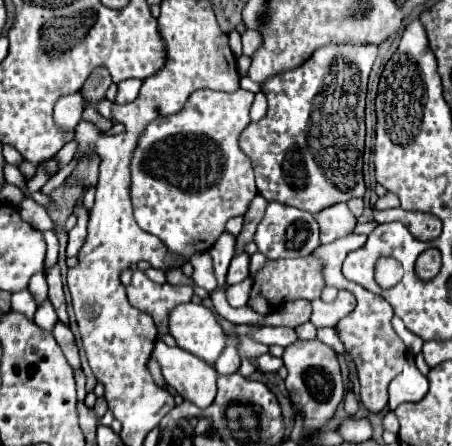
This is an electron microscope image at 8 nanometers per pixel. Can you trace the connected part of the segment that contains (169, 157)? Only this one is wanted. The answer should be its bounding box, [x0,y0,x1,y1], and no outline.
[130,88,258,260]

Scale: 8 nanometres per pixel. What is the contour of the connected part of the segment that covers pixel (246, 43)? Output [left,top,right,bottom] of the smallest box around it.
[242,30,262,56]

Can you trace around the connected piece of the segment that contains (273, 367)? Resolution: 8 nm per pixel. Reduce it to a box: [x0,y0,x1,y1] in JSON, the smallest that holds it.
[258,354,284,372]

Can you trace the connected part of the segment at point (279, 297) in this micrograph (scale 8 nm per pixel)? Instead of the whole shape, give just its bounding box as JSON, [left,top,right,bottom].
[248,256,324,314]

